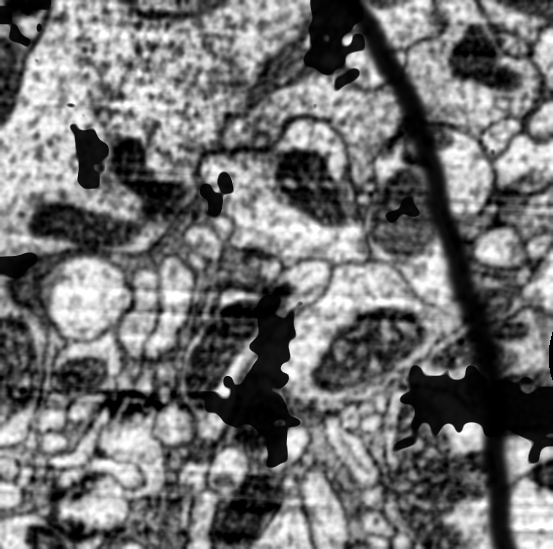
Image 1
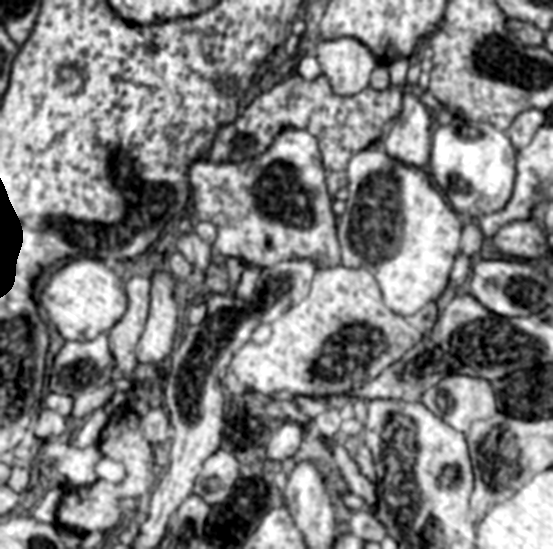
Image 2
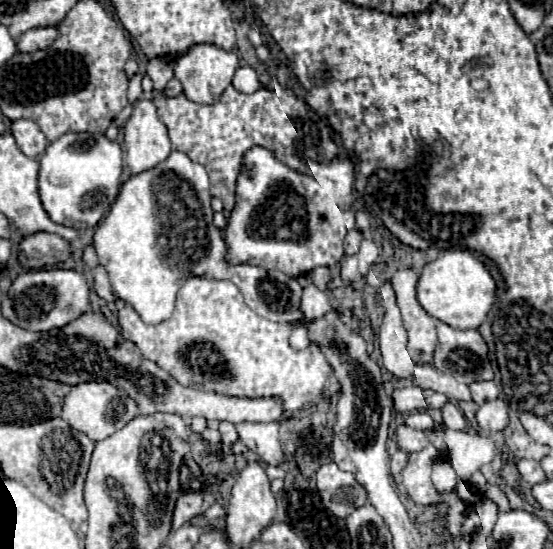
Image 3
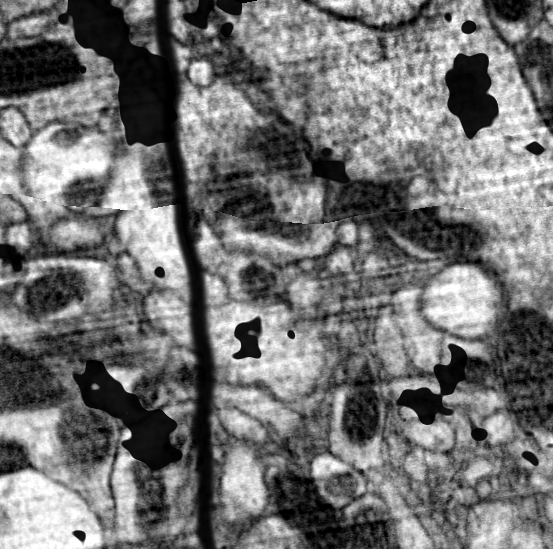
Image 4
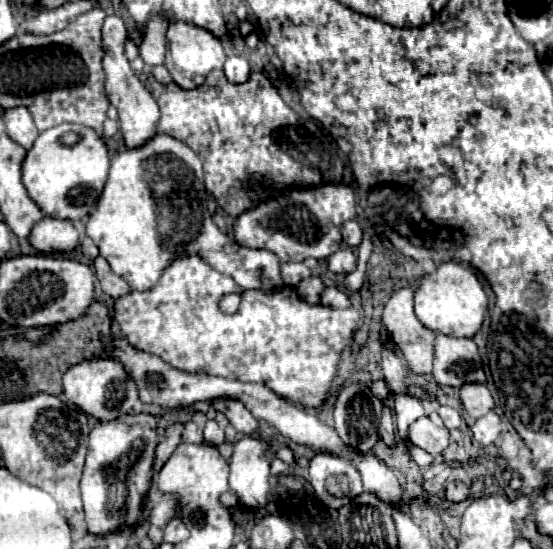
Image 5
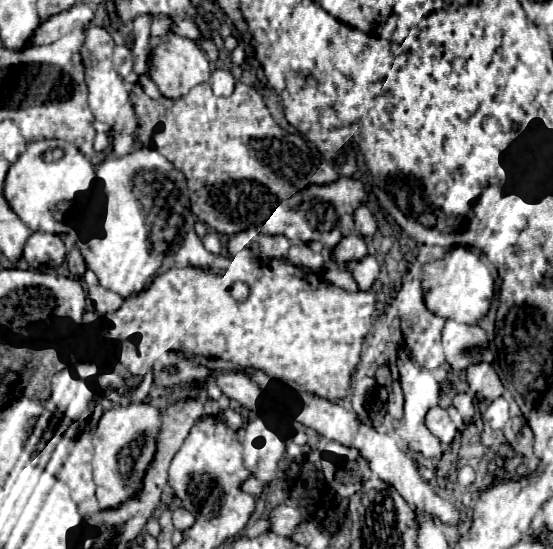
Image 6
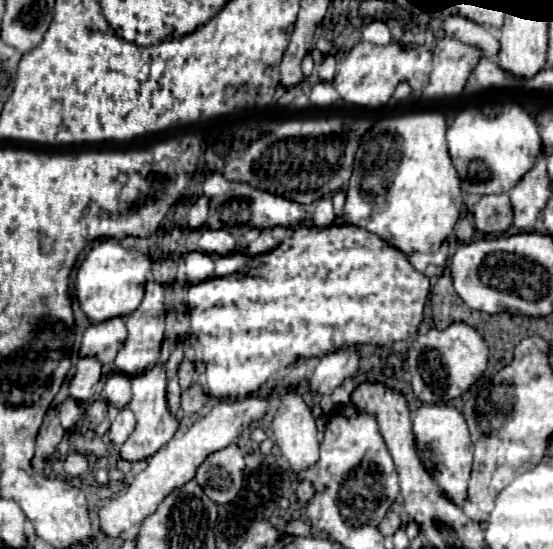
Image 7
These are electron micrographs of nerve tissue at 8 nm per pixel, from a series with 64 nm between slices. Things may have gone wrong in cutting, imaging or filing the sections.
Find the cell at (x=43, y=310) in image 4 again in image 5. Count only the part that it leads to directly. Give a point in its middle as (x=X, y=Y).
(x=32, y=291)

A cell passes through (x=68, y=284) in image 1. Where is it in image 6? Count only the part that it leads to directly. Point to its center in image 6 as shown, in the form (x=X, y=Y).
(x=459, y=286)

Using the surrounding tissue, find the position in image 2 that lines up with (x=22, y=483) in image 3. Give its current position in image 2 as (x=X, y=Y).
(x=535, y=472)

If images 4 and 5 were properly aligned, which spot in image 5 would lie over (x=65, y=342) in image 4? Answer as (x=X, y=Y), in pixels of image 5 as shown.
(x=43, y=343)

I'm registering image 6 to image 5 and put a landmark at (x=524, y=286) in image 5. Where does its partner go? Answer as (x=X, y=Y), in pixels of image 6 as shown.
(x=536, y=272)

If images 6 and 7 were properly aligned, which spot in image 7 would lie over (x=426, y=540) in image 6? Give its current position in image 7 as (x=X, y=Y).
(x=137, y=545)

